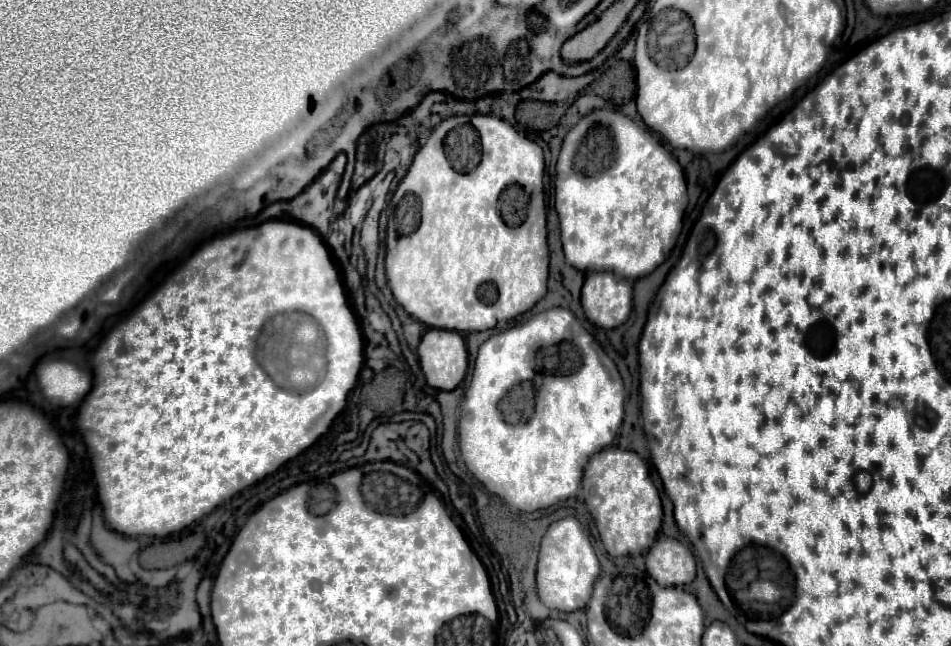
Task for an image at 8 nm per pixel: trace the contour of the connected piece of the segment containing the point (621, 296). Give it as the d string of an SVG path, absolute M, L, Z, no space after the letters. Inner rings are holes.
M589 273L581 291L581 305L585 309L585 315L599 327L613 329L627 321L631 313L631 293L633 285L627 279L617 279L613 273Z

